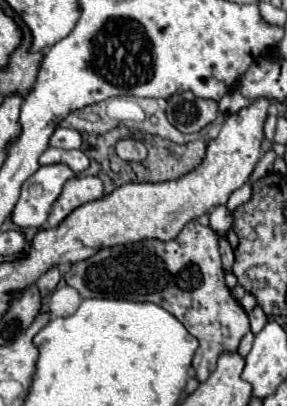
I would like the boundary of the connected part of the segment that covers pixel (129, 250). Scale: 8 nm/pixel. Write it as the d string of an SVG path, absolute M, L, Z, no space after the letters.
M195 220L187 222L185 228L177 234L177 238L161 242L161 240L141 240L135 244L103 248L93 254L89 260L75 262L71 270L63 276L69 286L73 286L81 298L121 298L121 300L135 300L135 302L153 302L171 312L189 334L199 340L199 348L193 356L193 368L197 372L197 380L205 382L213 368L217 366L217 358L223 352L237 352L241 338L249 332L249 318L241 304L231 296L225 274L221 266L219 254L219 240L209 226L203 226Z

